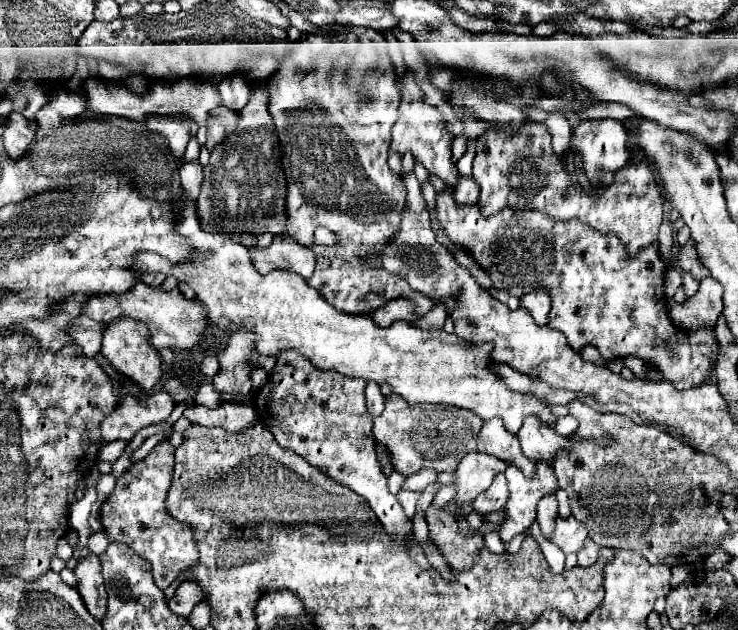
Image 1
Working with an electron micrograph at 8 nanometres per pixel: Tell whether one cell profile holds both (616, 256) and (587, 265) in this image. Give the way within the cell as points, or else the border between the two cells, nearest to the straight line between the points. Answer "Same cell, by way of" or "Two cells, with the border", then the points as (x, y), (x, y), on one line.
Same cell, by way of (607, 258)

